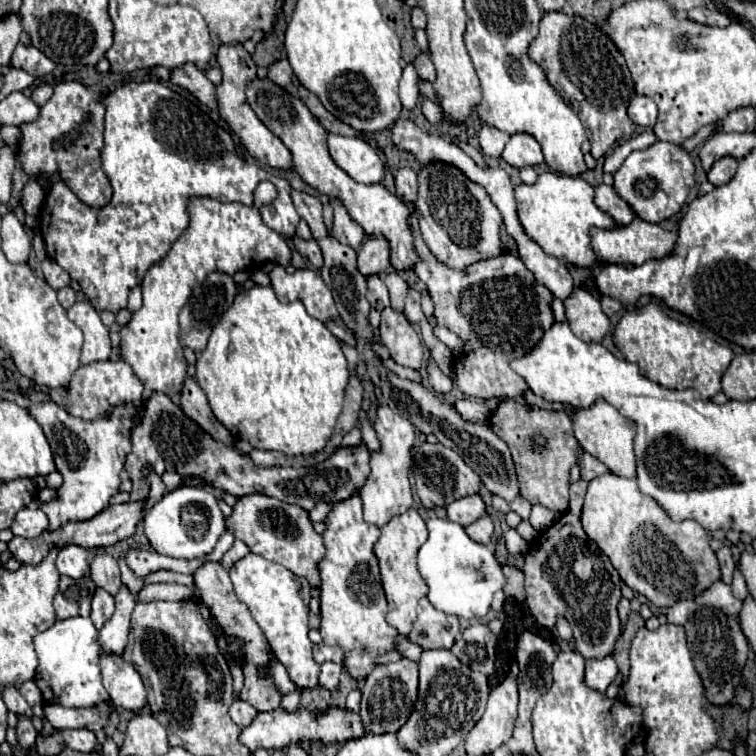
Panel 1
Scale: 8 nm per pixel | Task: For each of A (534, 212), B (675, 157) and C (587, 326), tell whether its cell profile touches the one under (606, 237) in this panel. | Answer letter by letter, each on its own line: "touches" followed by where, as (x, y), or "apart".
A: touches (589, 240)
B: touches (646, 221)
C: apart

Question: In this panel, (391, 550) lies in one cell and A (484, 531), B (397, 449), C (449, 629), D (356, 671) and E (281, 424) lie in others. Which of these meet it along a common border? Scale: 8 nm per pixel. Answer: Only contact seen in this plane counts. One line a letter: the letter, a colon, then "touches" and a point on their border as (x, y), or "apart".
A: apart
B: touches (396, 515)
C: touches (416, 615)
D: touches (382, 585)
E: apart

